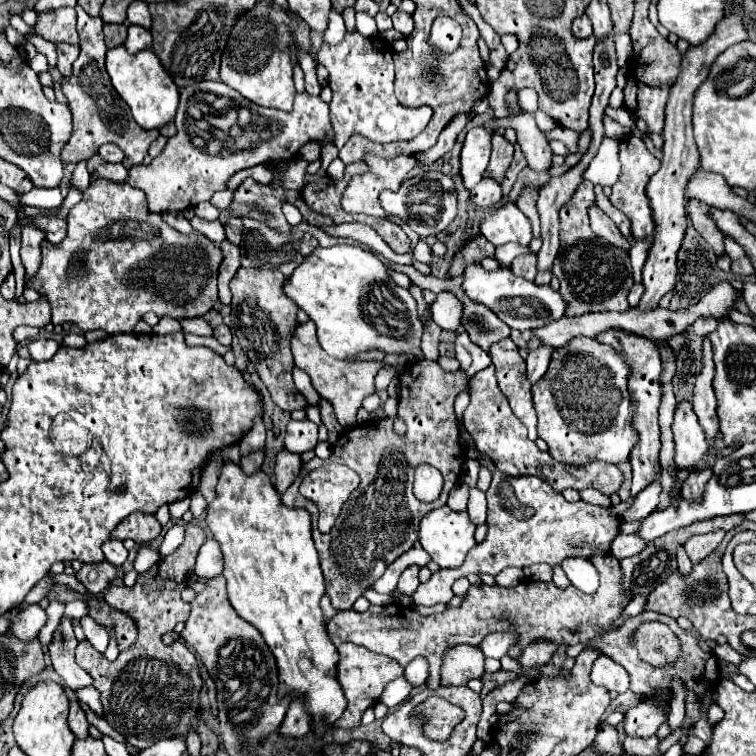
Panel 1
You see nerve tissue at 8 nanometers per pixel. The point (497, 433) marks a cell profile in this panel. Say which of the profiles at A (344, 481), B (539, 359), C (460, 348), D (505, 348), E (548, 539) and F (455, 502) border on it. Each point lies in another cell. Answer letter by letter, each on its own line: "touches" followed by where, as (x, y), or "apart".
A: apart
B: apart
C: touches (479, 370)
D: touches (509, 405)
E: touches (519, 476)
F: apart

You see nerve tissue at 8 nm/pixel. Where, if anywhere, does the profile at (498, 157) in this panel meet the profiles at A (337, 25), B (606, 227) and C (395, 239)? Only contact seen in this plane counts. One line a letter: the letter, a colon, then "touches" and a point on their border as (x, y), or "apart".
A: apart
B: apart
C: apart

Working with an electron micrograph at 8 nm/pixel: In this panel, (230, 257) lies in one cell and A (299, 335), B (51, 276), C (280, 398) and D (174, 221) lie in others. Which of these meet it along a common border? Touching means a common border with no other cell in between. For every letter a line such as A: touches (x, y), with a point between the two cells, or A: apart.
A: apart
B: touches (217, 272)
C: touches (230, 288)
D: apart

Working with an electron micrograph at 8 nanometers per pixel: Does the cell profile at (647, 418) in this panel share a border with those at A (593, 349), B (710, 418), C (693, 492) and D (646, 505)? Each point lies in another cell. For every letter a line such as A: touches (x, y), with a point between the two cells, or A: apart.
A: touches (627, 390)
B: apart
C: apart
D: touches (649, 483)

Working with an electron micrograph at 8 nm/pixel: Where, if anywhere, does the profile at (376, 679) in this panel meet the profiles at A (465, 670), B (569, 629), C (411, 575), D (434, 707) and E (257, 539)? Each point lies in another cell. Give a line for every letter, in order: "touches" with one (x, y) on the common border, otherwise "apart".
A: apart
B: touches (373, 651)
C: apart
D: apart
E: touches (340, 687)

